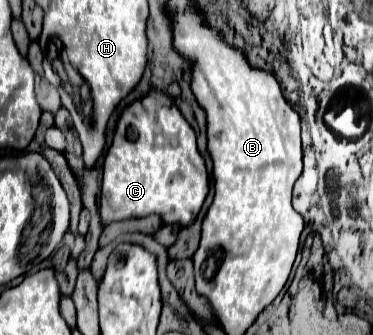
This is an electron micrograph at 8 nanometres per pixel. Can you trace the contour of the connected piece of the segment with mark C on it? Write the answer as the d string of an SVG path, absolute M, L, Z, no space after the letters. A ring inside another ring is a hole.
M152 91L148 97L128 105L116 125L114 141L104 159L104 179L102 179L102 197L100 197L100 217L108 225L112 221L122 221L130 217L160 215L166 225L190 225L202 209L202 203L208 195L210 179L204 157L196 145L196 133L182 117L180 109L172 99L162 91Z

